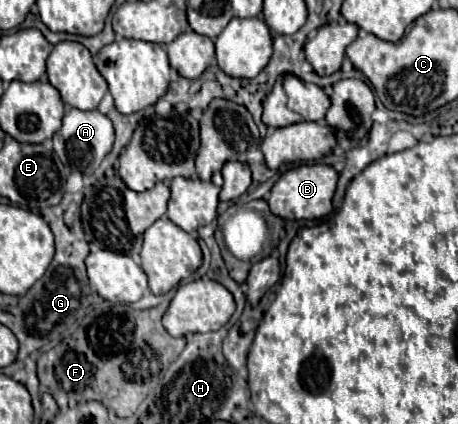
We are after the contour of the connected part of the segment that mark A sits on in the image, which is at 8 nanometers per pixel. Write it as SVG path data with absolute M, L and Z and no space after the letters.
M69 109L63 117L63 127L53 135L53 151L63 161L65 167L91 175L103 161L103 157L113 147L113 125L109 117L101 115L99 111L81 111Z

